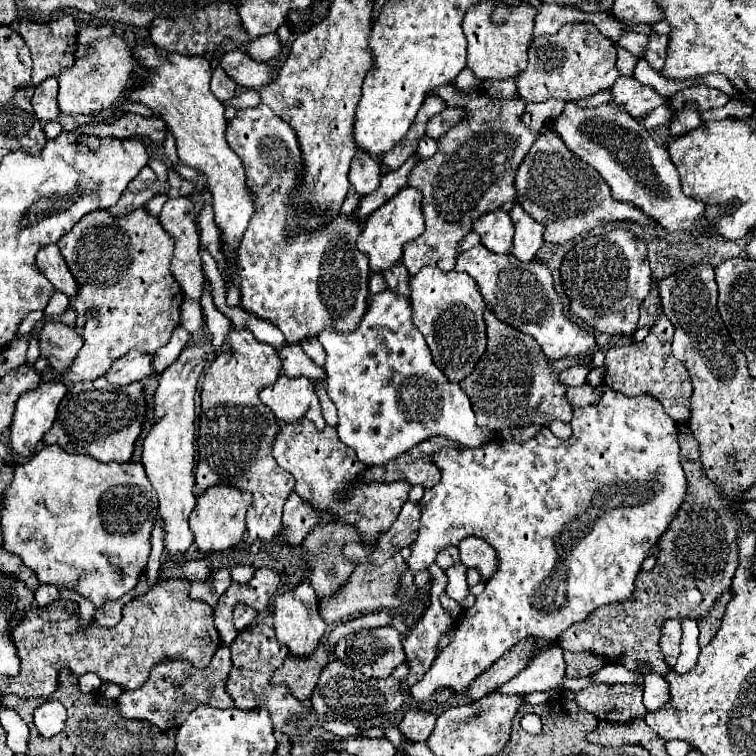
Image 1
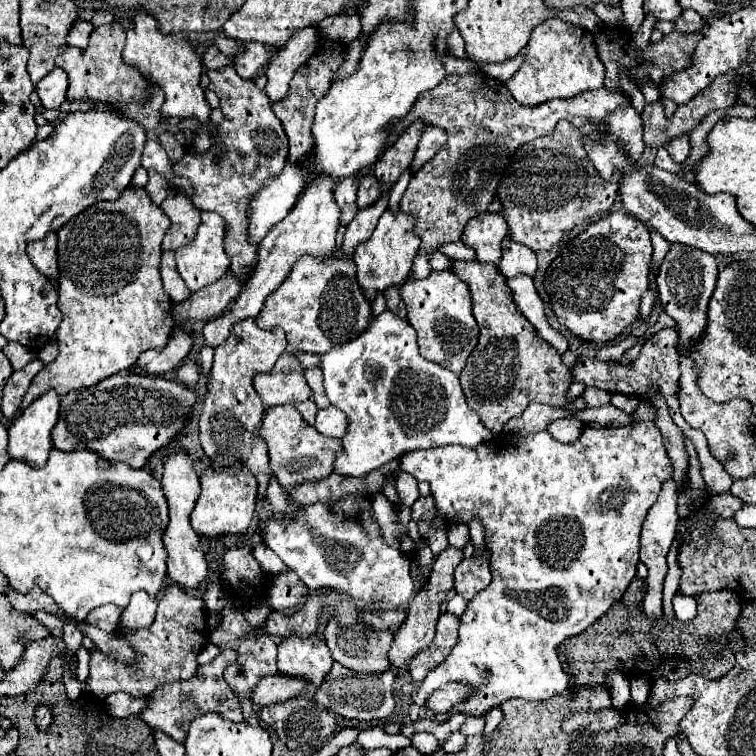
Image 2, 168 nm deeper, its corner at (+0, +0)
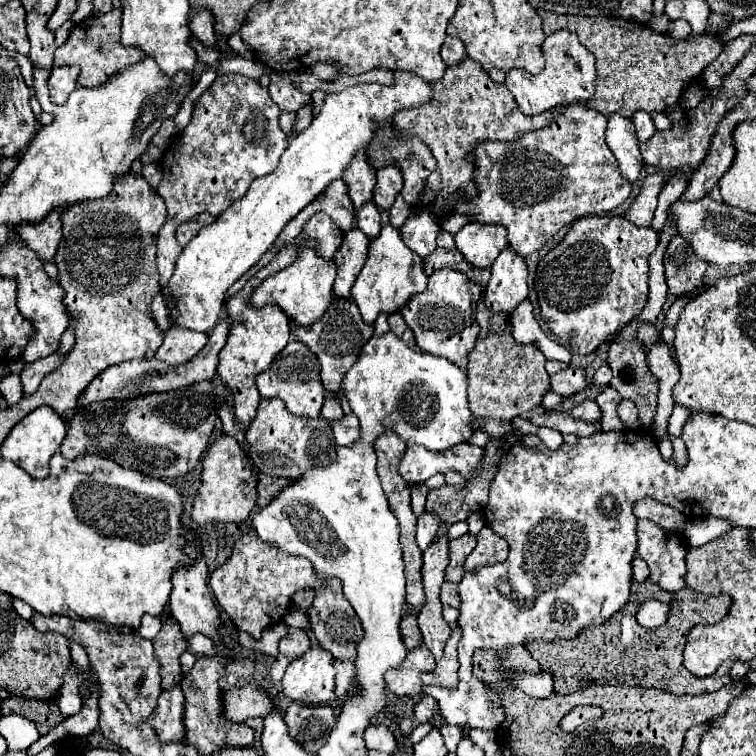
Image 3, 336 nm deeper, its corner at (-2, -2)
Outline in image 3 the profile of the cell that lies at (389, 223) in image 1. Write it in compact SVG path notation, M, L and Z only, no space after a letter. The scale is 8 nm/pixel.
M384 224L380 234L370 242L368 260L358 274L352 286L352 300L358 304L358 310L364 322L372 324L380 312L396 312L408 298L422 292L428 284L428 276L424 274L424 260L414 254L402 240L402 232L392 228L392 224Z

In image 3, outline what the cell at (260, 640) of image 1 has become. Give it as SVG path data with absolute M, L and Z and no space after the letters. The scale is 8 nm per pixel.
M292 706L286 710L288 734L310 754L316 754L336 726L330 706Z

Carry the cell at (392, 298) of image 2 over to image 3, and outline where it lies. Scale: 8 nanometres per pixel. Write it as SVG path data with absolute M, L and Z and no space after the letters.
M400 312L390 314L390 316L388 316L388 324L390 324L390 330L392 330L394 334L398 334L398 336L404 336L404 332L408 330L408 326L406 326L406 322L404 322L404 318L402 318Z

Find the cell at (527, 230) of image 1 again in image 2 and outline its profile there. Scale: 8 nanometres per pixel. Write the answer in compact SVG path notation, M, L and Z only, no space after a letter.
M506 236L504 244L502 244L502 260L500 260L498 272L506 280L514 278L518 274L534 276L536 274L536 254L522 244L514 244L510 240L510 236Z

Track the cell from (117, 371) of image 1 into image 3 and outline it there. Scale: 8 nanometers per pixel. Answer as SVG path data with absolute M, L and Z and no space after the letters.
M170 326L170 330L164 332L164 342L156 350L156 360L166 362L168 366L176 366L192 358L198 350L204 348L208 336L202 332L194 332L182 326Z

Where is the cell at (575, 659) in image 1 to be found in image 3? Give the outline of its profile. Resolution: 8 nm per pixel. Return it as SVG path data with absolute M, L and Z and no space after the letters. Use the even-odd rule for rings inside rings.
M650 578L642 584L632 582L632 592L630 592L630 600L626 602L624 608L620 608L608 622L596 626L596 628L588 628L584 632L580 632L574 640L556 640L556 642L534 642L528 644L526 648L530 650L532 658L540 662L542 670L552 672L554 678L554 690L560 694L570 694L576 692L584 686L590 684L628 684L628 686L644 686L644 688L658 688L658 690L666 690L672 694L704 694L704 692L714 692L718 690L718 682L714 680L712 686L708 686L706 682L706 690L702 690L702 678L696 678L694 674L690 674L684 666L682 666L682 650L686 644L686 634L696 626L696 624L716 624L720 622L728 612L730 612L732 600L726 594L720 596L710 596L710 594L698 594L692 592L690 588L684 588L680 594L668 594L666 590L662 590L656 582L652 582ZM656 598L660 602L672 604L670 612L668 612L668 620L666 624L658 626L658 628L642 628L636 622L636 614L640 604L644 604L646 600Z

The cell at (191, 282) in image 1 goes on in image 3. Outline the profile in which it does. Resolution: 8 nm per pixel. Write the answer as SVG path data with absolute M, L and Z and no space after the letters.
M202 212L198 218L192 218L192 220L186 220L186 222L178 224L176 226L176 240L178 240L178 244L180 246L186 246L198 234L198 230L202 226L208 226L210 222L214 222L214 216L210 218L210 214Z

